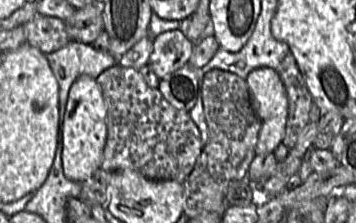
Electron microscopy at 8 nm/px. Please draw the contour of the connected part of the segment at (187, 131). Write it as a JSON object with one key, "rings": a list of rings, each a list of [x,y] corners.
{"rings":[[[116,64],[96,79],[106,109],[107,142],[101,169],[112,173],[129,168],[150,180],[183,183],[203,150],[200,131],[189,112],[169,104],[160,91],[150,88],[141,73]]]}

